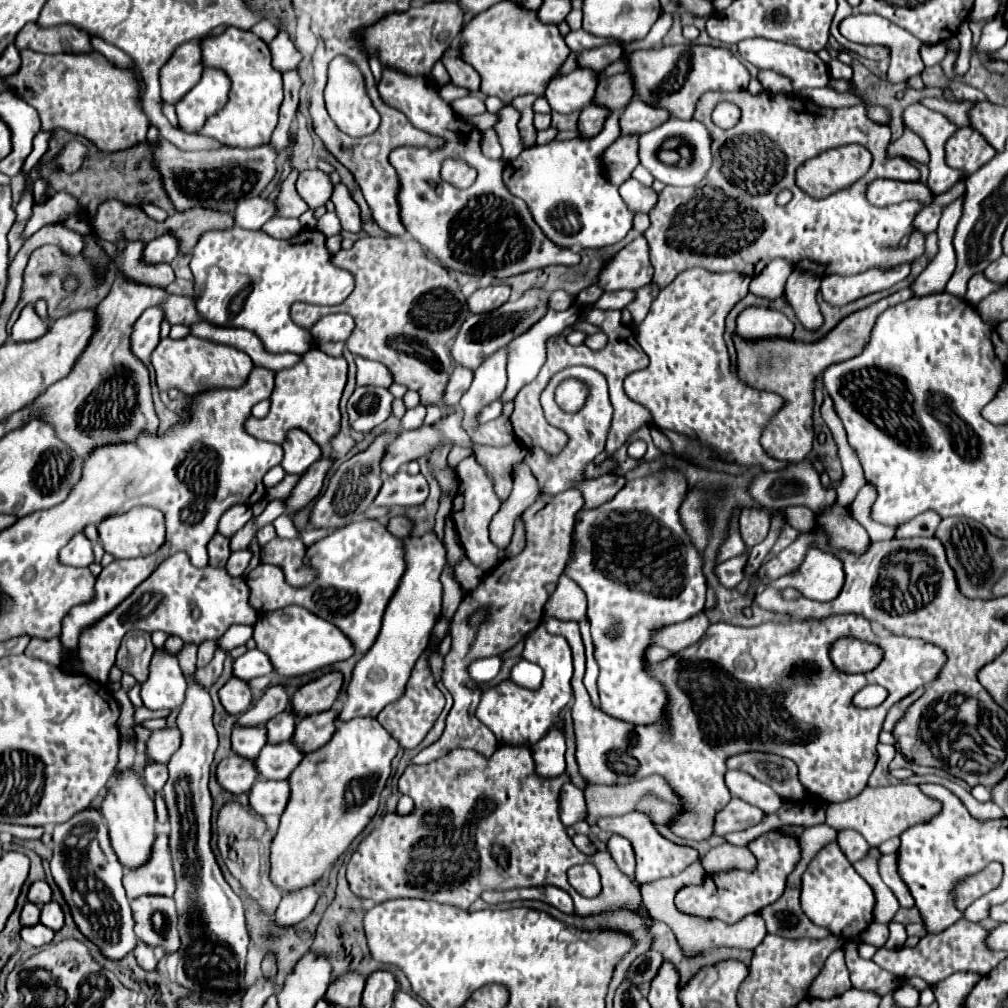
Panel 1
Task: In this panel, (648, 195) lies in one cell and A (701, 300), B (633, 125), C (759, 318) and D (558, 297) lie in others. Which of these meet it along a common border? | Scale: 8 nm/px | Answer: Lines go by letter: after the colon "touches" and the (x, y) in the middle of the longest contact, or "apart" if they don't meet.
A: apart
B: apart
C: apart
D: apart

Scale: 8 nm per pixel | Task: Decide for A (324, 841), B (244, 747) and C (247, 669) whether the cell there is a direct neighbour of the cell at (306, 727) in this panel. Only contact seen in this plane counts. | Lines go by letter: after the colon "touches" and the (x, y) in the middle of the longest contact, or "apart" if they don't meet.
A: touches (325, 743)
B: apart
C: apart

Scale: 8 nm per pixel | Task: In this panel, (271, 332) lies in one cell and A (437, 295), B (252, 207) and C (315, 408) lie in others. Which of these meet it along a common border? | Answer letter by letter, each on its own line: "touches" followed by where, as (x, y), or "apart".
A: touches (323, 305)
B: touches (247, 229)
C: touches (309, 349)

